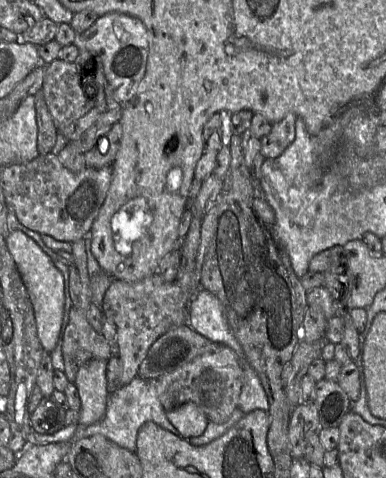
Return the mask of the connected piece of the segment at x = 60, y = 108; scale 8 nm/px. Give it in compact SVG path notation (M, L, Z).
M55 59L45 67L42 92L57 128L63 128L95 107L81 86L79 64Z

